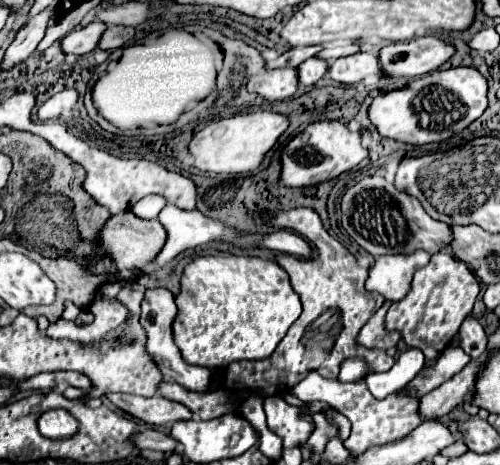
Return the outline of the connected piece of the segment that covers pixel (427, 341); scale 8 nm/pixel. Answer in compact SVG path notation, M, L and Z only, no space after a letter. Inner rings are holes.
M438 252L430 258L426 268L414 274L412 292L388 308L384 326L388 332L400 332L402 342L408 348L418 348L426 358L436 358L458 334L458 328L464 316L472 310L478 292L480 284L468 266L456 260L450 252Z

